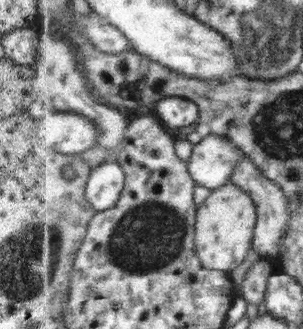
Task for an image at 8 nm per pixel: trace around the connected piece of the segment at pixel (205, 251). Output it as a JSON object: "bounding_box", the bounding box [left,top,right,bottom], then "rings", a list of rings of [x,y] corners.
{"bounding_box":[196,182,258,275],"rings":[[[229,182],[212,189],[211,196],[198,206],[196,222],[196,251],[201,264],[211,270],[220,270],[228,275],[235,268],[246,264],[245,258],[253,249],[253,230],[256,230],[258,212],[256,202],[249,193]]]}

